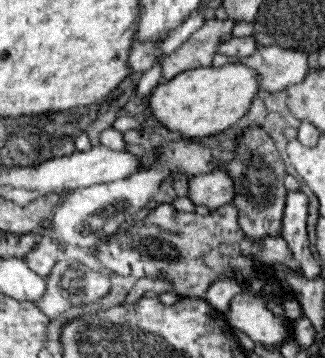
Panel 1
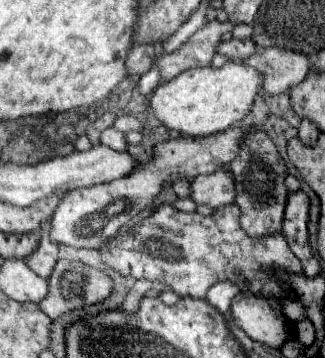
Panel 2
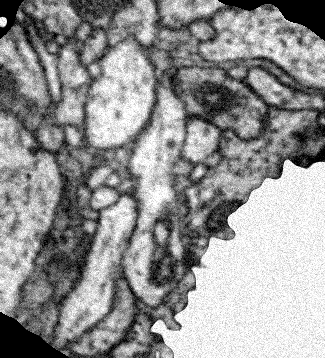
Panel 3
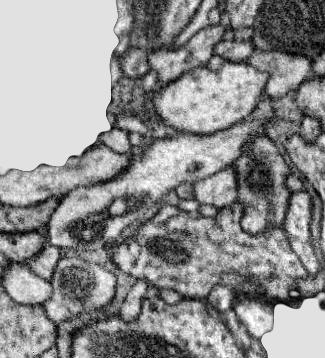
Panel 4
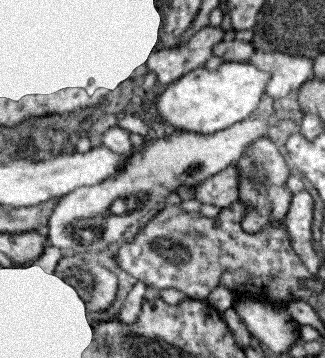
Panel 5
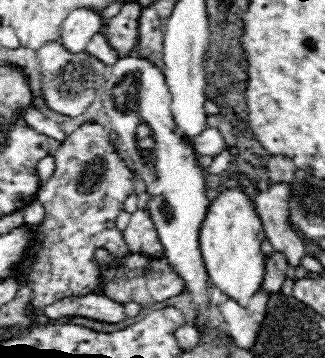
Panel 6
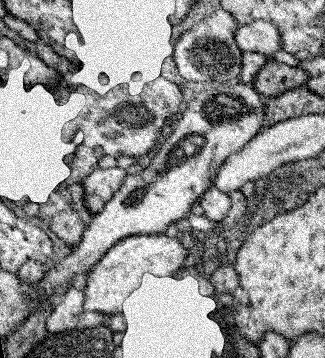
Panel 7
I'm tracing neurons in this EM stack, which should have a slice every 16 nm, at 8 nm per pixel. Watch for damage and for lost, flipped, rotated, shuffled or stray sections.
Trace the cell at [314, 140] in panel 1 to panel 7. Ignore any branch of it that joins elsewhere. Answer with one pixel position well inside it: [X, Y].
[30, 271]

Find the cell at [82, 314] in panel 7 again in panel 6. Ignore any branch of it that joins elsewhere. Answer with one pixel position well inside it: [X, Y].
[241, 323]

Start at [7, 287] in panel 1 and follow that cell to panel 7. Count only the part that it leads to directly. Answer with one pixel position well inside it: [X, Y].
[259, 36]

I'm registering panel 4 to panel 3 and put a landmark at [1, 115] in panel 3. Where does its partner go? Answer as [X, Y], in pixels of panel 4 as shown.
[128, 9]

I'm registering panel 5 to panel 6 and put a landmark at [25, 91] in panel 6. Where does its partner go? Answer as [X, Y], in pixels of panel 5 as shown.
[102, 331]

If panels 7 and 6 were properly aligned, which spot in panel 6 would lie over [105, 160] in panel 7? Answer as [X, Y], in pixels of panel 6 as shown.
[119, 222]

